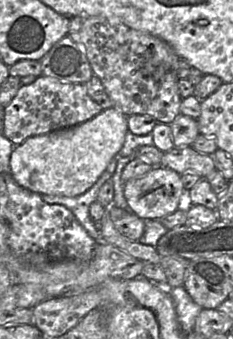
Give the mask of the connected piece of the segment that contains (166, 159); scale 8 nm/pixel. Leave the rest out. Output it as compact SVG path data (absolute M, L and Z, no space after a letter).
M191 146L173 147L163 153L160 166L172 169L179 174L195 173L201 178L215 170L211 155L202 154Z

